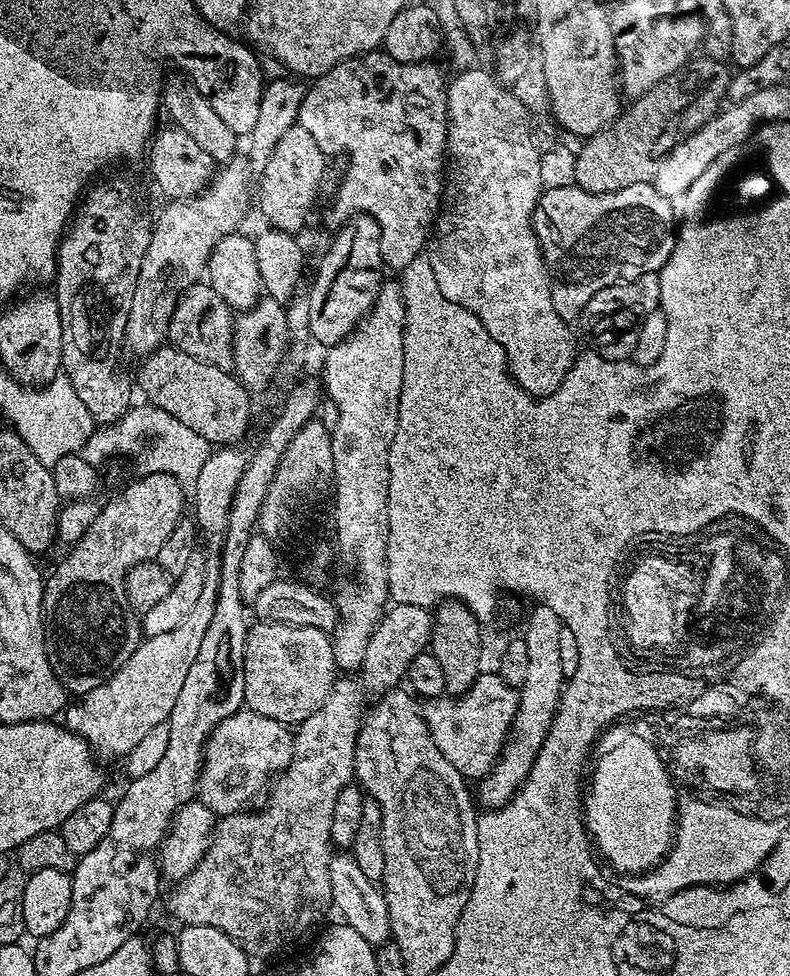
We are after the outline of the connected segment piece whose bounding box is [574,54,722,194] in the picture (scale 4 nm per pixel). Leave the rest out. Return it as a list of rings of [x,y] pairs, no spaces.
[[[703,54],[693,55],[674,74],[666,74],[662,82],[650,86],[641,96],[635,97],[632,104],[623,109],[615,120],[602,130],[587,137],[576,152],[574,178],[575,187],[590,194],[610,194],[614,190],[626,190],[626,186],[647,184],[656,173],[656,147],[668,128],[668,123],[679,112],[684,112],[692,104],[692,99],[719,74],[721,61],[711,60]]]

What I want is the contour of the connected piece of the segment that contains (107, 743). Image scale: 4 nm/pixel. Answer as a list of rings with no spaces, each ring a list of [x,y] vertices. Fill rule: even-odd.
[[[209,567],[198,602],[186,613],[186,619],[179,626],[174,626],[174,630],[166,630],[166,634],[154,634],[141,639],[134,654],[130,654],[130,658],[126,658],[123,666],[110,679],[102,682],[102,686],[94,686],[94,690],[90,690],[85,696],[73,699],[73,704],[71,701],[65,707],[62,713],[64,727],[81,736],[86,743],[91,744],[92,751],[97,757],[120,756],[120,758],[127,758],[130,750],[134,750],[134,746],[138,746],[138,741],[151,728],[167,721],[170,710],[174,710],[174,701],[177,700],[182,686],[186,683],[186,674],[190,671],[190,666],[194,666],[194,658],[198,658],[198,649],[202,646],[202,638],[206,638],[206,629],[210,626],[210,618],[214,618],[214,606],[218,598],[219,585],[219,567]]]

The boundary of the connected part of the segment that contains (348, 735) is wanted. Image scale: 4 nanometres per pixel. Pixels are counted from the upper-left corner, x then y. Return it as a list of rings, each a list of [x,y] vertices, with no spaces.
[[[392,604],[385,611],[370,634],[370,642],[366,642],[366,654],[360,667],[351,674],[341,675],[326,702],[322,702],[322,706],[318,706],[318,710],[295,729],[292,757],[288,767],[271,781],[264,808],[257,812],[235,812],[233,816],[217,819],[207,855],[173,887],[176,889],[168,896],[168,912],[177,920],[177,925],[214,926],[214,930],[230,934],[250,958],[256,959],[257,956],[264,960],[267,956],[278,955],[287,944],[306,935],[327,914],[328,908],[330,912],[333,907],[330,862],[334,855],[330,818],[338,794],[353,783],[356,775],[354,754],[360,723],[369,705],[393,691],[399,685],[396,683],[407,677],[410,662],[429,647],[433,619],[433,613],[422,606]]]

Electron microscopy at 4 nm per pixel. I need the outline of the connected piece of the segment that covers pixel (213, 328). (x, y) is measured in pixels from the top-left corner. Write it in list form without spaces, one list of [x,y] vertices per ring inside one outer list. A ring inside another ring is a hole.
[[[194,284],[176,303],[166,340],[177,352],[190,354],[190,358],[231,369],[234,364],[234,309],[212,289],[211,284]]]

